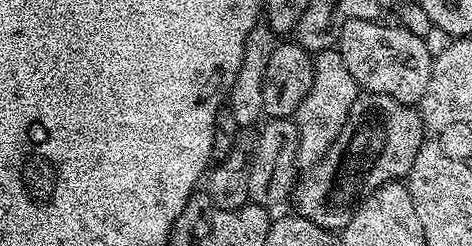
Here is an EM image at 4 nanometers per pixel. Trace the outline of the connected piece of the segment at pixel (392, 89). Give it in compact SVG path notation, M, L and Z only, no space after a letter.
M351 19L351 23L345 24L343 31L339 31L335 48L343 63L347 63L347 71L351 71L364 92L391 95L391 99L404 105L420 106L423 95L427 95L434 58L428 54L425 38L401 25L381 24L385 23Z

